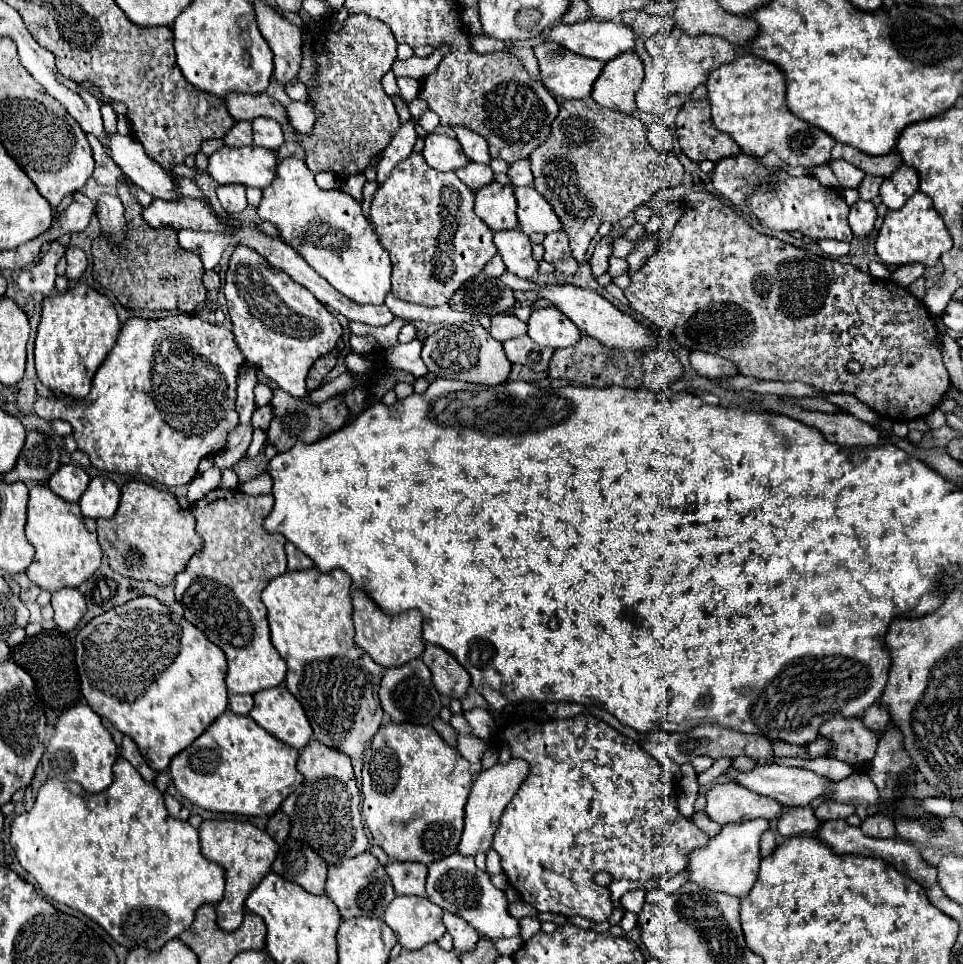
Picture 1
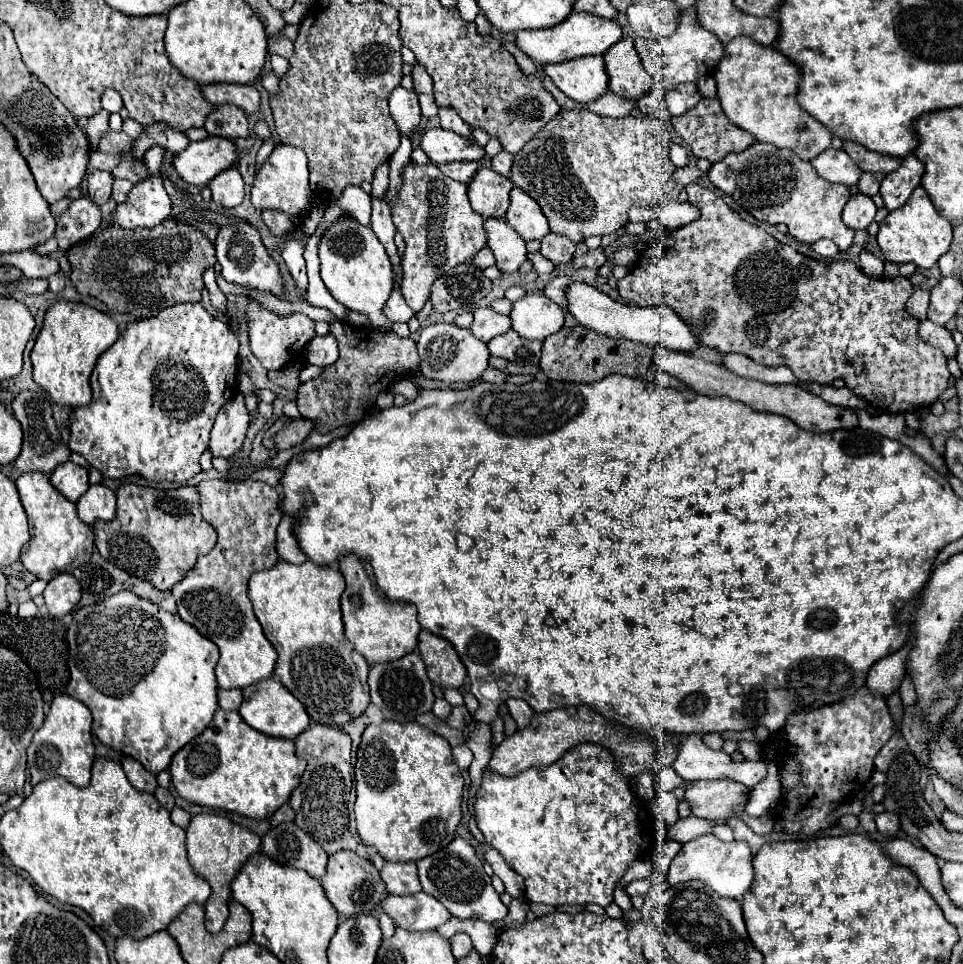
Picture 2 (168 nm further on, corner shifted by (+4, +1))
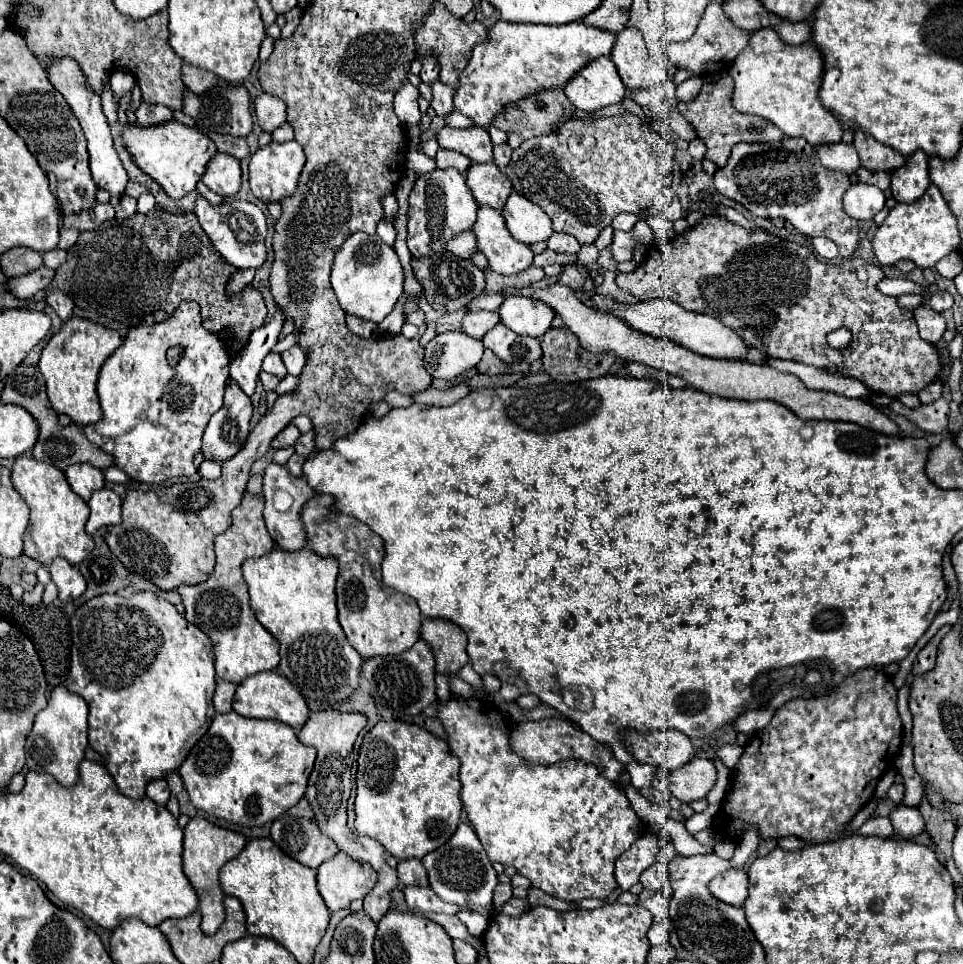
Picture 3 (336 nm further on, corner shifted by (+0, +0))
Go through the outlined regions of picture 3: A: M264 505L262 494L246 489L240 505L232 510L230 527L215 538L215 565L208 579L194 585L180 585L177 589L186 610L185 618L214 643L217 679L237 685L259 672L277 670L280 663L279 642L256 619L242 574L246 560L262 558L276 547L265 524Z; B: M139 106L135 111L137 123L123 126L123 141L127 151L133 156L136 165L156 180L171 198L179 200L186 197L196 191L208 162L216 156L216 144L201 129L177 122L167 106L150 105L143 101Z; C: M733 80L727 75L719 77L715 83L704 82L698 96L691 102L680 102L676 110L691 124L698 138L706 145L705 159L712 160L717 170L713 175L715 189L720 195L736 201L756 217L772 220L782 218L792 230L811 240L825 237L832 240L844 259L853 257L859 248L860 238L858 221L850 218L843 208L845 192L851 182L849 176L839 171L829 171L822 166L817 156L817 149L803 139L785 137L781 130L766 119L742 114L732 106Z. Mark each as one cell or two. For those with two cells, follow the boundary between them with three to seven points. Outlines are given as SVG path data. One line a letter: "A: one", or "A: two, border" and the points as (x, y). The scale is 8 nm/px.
A: one
B: two, border (175, 119), (170, 119), (158, 125), (143, 127), (136, 123)
C: two, border (785, 137), (771, 142), (739, 141), (730, 150), (726, 162), (717, 168)

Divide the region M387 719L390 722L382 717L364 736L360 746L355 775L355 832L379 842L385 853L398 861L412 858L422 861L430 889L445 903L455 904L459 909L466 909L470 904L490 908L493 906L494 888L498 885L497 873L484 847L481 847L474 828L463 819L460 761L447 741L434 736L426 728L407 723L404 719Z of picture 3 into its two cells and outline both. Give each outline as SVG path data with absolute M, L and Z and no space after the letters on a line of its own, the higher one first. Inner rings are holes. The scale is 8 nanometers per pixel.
M382 717L362 740L357 759L356 803L354 830L359 836L368 836L383 846L387 855L398 861L424 856L446 844L458 829L463 819L460 782L460 761L453 754L447 741L438 738L415 724L404 719Z
M464 819L446 844L429 852L421 861L430 889L445 903L455 904L459 909L466 909L470 904L480 908L493 906L492 896L494 888L498 885L497 873L492 868L492 861L486 855L484 847L481 847L474 828L467 825Z

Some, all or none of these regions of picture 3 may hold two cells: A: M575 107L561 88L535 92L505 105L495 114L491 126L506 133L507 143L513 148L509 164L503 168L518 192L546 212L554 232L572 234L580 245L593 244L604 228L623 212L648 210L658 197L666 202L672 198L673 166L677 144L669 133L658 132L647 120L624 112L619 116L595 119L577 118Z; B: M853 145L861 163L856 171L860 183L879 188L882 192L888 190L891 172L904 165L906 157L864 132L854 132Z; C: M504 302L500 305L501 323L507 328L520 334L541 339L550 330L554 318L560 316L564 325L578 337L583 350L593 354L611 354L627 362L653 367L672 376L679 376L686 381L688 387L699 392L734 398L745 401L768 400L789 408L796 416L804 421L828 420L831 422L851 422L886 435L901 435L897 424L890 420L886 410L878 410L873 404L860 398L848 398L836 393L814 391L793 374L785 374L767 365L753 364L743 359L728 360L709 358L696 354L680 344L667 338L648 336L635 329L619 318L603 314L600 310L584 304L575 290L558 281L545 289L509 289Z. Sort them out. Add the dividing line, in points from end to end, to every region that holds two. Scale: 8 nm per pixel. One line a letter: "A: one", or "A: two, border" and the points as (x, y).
A: two, border (573, 115), (554, 131), (524, 139), (513, 149)
B: two, border (861, 167), (863, 166), (870, 171), (885, 170), (890, 173)
C: two, border (508, 294), (523, 294), (541, 299), (557, 314)

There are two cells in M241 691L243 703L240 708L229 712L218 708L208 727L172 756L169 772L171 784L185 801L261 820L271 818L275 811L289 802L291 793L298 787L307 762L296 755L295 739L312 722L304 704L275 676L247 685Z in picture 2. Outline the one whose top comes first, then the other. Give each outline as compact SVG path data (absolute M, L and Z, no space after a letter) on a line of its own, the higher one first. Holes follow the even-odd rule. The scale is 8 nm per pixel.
M275 676L262 679L259 683L252 683L241 689L243 703L238 708L238 713L244 722L261 733L281 739L295 740L302 731L309 728L312 723L301 701L298 701L280 679Z
M218 708L208 727L172 756L169 772L171 784L185 801L261 820L271 818L275 811L289 802L306 768L305 759L296 755L295 740L261 733L245 723L238 710L226 712Z

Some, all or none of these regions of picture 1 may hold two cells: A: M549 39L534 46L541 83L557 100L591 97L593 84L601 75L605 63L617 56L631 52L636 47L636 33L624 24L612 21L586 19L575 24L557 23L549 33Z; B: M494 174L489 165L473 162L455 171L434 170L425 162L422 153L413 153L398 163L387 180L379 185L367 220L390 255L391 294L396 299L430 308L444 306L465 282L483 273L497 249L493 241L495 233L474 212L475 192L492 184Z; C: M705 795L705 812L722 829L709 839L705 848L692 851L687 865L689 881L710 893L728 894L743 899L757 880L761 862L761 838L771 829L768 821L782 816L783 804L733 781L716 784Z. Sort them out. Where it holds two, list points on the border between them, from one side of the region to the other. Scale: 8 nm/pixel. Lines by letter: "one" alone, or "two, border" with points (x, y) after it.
A: two, border (548, 39), (559, 43), (576, 54), (600, 59), (604, 63)
B: two, border (455, 171), (454, 173), (474, 193)
C: two, border (768, 820), (765, 817), (754, 817), (740, 822), (727, 823), (722, 826)

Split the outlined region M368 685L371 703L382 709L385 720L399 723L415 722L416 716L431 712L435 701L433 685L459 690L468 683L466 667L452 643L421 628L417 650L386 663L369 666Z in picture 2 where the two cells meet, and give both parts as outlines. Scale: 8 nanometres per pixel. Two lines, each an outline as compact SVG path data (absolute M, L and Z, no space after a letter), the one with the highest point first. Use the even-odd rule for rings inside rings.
M421 628L417 650L422 656L428 678L433 685L441 687L442 690L459 690L459 687L468 683L466 667L452 643L444 640L444 637Z
M414 650L400 659L369 666L368 685L371 703L382 709L385 720L399 723L415 722L416 716L431 712L435 701L433 683L428 678L426 665L419 650Z

